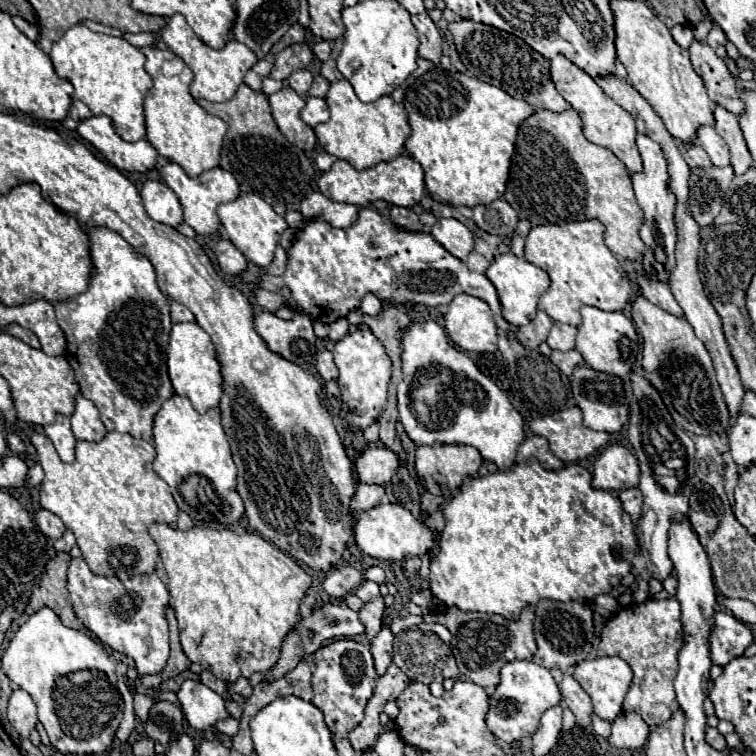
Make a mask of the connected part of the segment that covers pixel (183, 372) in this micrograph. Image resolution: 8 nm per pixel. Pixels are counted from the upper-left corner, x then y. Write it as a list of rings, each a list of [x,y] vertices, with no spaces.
[[[176,323],[172,327],[170,345],[168,345],[168,373],[174,391],[180,397],[188,397],[196,407],[196,411],[204,413],[208,409],[218,407],[222,397],[220,363],[216,359],[216,351],[210,341],[210,335],[198,323]]]

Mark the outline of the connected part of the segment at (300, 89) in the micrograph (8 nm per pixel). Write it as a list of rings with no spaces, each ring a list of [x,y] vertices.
[[[296,71],[288,77],[288,87],[294,89],[298,95],[306,95],[308,93],[308,87],[312,85],[312,73],[310,71]]]

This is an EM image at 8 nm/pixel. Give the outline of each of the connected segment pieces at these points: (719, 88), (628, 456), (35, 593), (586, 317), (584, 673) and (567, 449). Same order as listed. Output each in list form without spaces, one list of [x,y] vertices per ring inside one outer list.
[[[696,39],[692,41],[688,51],[692,67],[704,79],[710,99],[726,107],[734,115],[740,115],[744,111],[744,105],[738,95],[738,81],[730,75],[726,63],[714,53],[714,49],[708,43]]]
[[[608,445],[596,459],[592,471],[592,487],[618,493],[622,489],[638,487],[640,467],[634,453],[624,445]]]
[[[58,553],[46,567],[42,579],[34,585],[32,589],[32,597],[30,597],[30,607],[34,611],[42,609],[42,607],[50,607],[66,627],[78,629],[86,635],[92,637],[92,633],[80,623],[80,619],[76,617],[70,597],[68,597],[68,589],[66,589],[66,571],[70,565],[70,555],[68,553]]]
[[[582,307],[582,325],[578,327],[578,337],[576,337],[576,349],[582,353],[584,361],[588,367],[610,373],[616,377],[626,377],[628,371],[636,363],[636,353],[640,349],[638,333],[634,329],[632,319],[628,319],[620,311],[602,311],[598,307]]]
[[[620,657],[586,659],[574,667],[574,679],[592,697],[594,713],[612,723],[622,713],[622,701],[632,683],[632,669]]]
[[[570,407],[534,419],[530,421],[530,429],[532,433],[546,437],[550,441],[552,453],[564,463],[586,459],[606,447],[606,443],[610,441],[608,433],[584,427],[580,407]]]

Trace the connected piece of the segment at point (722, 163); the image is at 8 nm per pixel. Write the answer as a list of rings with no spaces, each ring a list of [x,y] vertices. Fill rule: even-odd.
[[[700,127],[696,143],[708,153],[712,163],[716,167],[726,167],[730,165],[730,153],[726,141],[714,131],[714,127]]]

